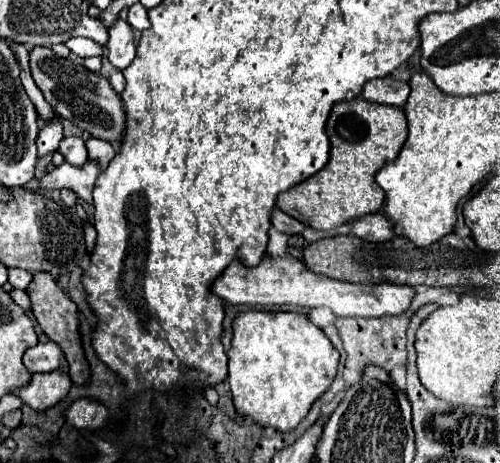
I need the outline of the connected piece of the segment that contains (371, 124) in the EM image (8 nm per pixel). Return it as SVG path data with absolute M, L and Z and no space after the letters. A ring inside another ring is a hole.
M355 97L333 105L327 119L327 137L331 141L327 165L313 177L277 197L277 207L283 213L311 229L321 231L335 229L343 223L383 209L385 193L375 183L375 173L399 155L407 139L407 119L399 107L379 105L363 97Z

